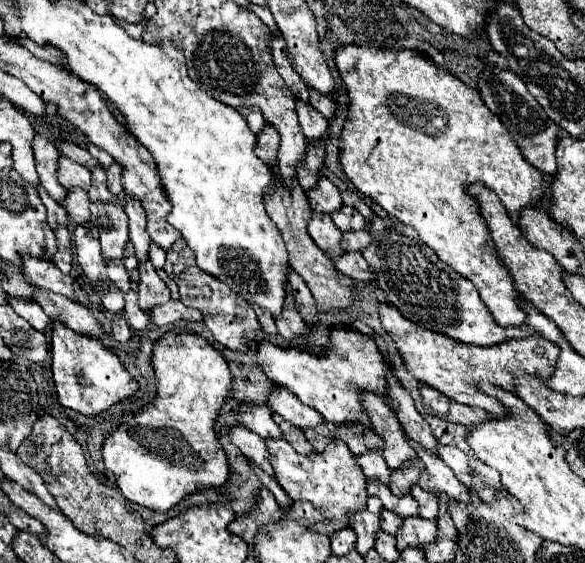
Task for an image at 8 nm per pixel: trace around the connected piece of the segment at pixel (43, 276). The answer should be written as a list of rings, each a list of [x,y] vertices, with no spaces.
[[[23,256],[21,260],[23,260],[21,274],[27,282],[75,300],[73,278],[69,274],[63,274],[51,260],[37,260],[33,256]]]

